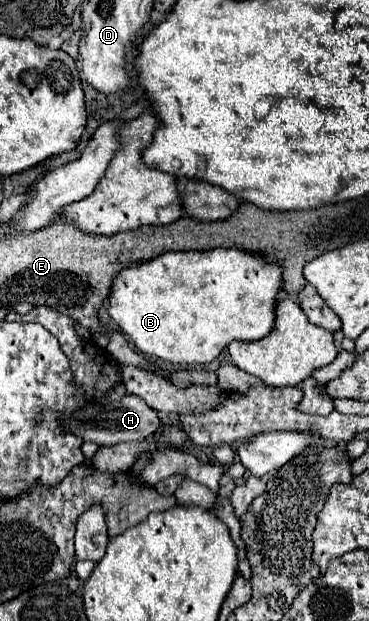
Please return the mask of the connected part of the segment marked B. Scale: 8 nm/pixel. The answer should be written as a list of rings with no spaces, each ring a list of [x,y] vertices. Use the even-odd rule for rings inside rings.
[[[242,249],[168,251],[152,261],[126,267],[116,275],[108,313],[144,355],[180,365],[208,365],[228,343],[258,341],[272,331],[282,289],[282,267],[266,261],[266,257]]]

